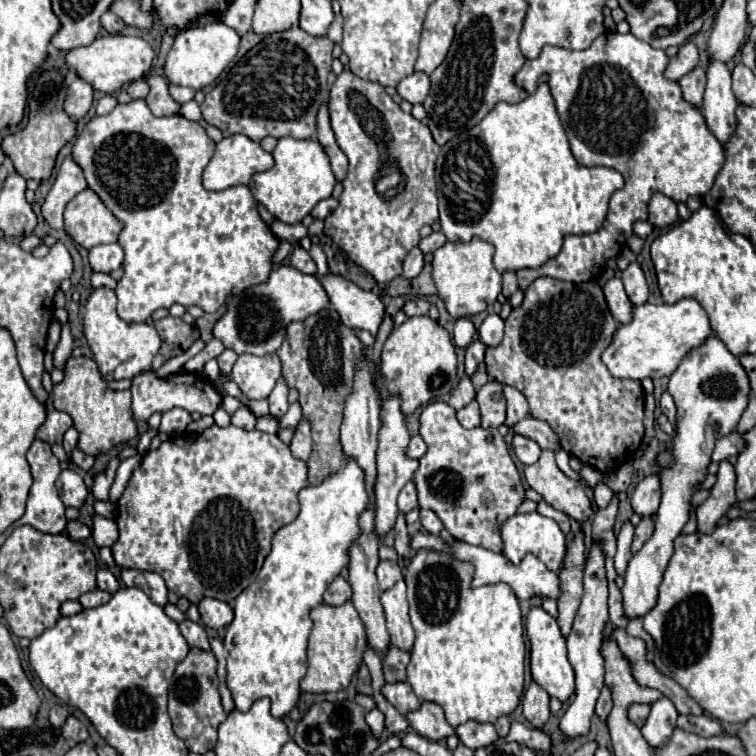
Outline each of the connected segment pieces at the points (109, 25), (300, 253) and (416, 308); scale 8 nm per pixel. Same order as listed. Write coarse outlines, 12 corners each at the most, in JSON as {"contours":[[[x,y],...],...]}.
{"contours":[[[114,12],[102,16],[102,26],[110,34],[124,30],[124,22]],[[302,246],[290,254],[290,264],[304,274],[316,274],[316,264]],[[426,298],[408,300],[402,306],[406,316],[428,314]]]}

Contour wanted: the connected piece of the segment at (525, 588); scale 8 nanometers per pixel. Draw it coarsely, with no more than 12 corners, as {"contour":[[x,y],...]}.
{"contour":[[414,534],[414,550],[432,548],[472,562],[472,584],[508,584],[518,600],[560,598],[558,574],[528,554],[504,554],[440,536]]}

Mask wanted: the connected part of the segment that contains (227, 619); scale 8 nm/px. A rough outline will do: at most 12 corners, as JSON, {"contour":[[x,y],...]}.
{"contour":[[204,598],[198,604],[202,622],[216,630],[234,618],[230,604]]}

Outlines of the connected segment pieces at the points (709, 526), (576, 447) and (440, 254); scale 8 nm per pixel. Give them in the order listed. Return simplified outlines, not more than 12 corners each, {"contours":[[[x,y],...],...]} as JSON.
{"contours":[[[720,462],[710,498],[696,508],[698,532],[708,534],[738,504],[734,466]],[[538,278],[488,374],[600,472],[644,438],[594,280]],[[446,242],[432,278],[450,316],[484,312],[500,294],[492,244]]]}

